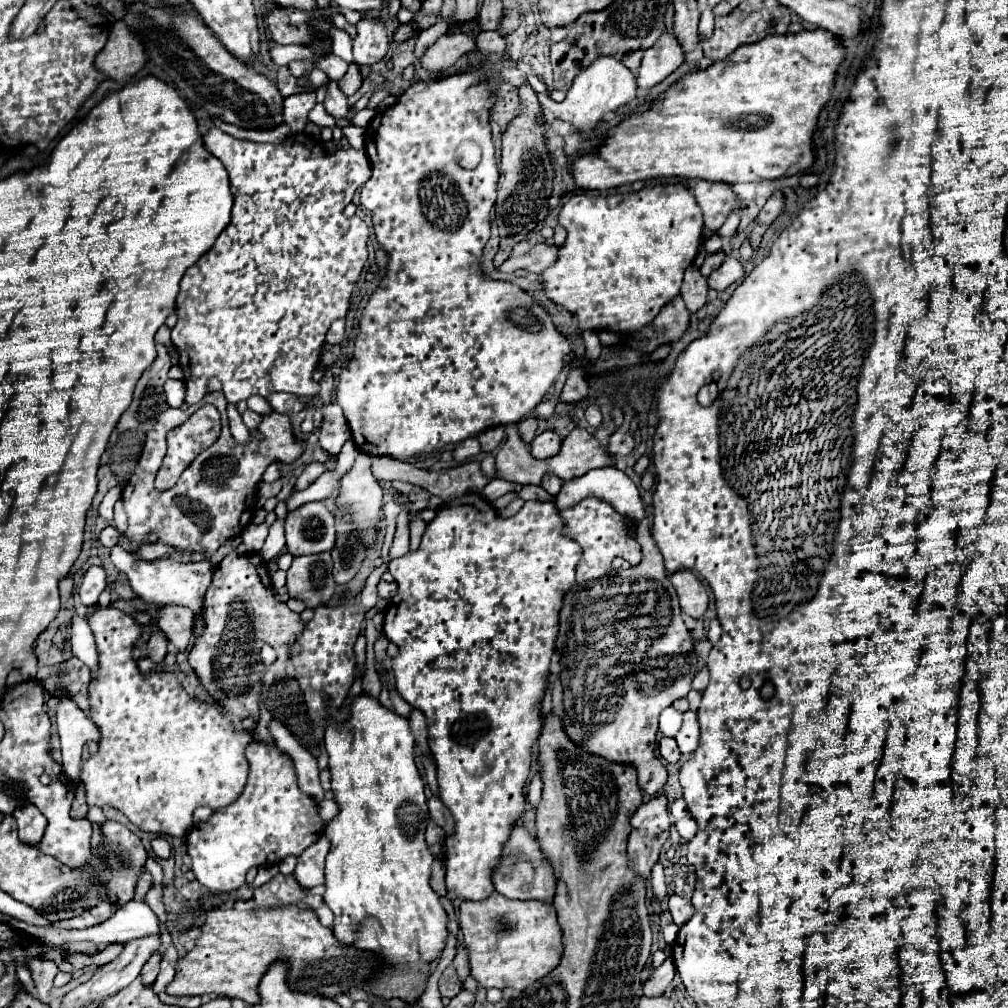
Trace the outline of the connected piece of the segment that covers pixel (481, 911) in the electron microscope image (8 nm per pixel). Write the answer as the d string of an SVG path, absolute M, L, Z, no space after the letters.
M494 891L484 901L462 901L458 919L470 955L472 977L486 989L512 987L522 991L560 963L562 929L552 903L512 901Z

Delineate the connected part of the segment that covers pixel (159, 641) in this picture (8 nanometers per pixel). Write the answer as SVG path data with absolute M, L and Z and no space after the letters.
M156 629L150 633L150 639L148 639L148 657L152 661L158 661L158 659L164 659L168 653L168 641L166 641L166 635Z

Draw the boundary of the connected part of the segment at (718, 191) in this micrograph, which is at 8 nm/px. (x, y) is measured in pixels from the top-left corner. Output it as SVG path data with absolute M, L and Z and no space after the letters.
M698 181L694 185L694 195L698 199L698 205L704 211L704 225L712 233L718 233L724 219L732 211L740 199L732 193L730 185L724 183L710 183L710 181Z

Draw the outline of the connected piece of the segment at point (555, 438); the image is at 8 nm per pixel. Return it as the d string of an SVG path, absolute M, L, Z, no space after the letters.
M544 431L544 433L534 437L530 449L532 449L532 455L536 459L550 459L560 451L560 445L562 445L560 435L556 435L554 431Z

